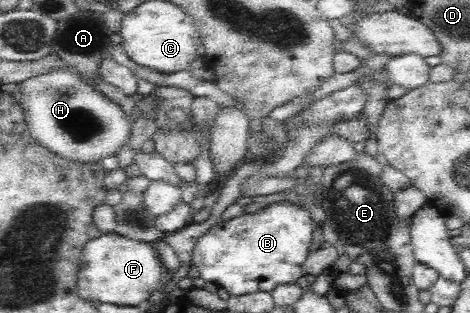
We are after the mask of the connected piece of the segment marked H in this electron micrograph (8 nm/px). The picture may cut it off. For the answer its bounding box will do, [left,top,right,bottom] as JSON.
[19,67,131,163]

